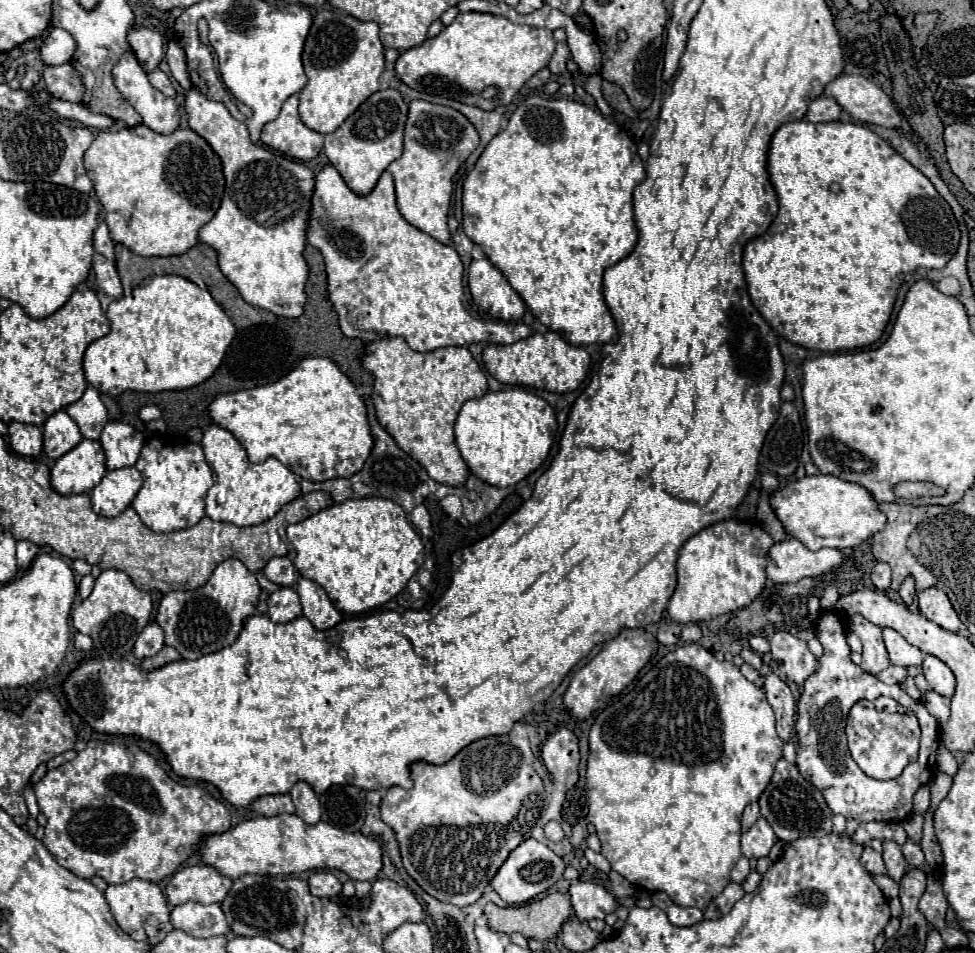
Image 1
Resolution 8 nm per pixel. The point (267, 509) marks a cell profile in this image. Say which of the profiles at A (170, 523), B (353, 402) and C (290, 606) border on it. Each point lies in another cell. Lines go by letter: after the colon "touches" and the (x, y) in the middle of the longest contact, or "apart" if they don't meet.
A: touches (212, 476)
B: touches (246, 453)
C: apart

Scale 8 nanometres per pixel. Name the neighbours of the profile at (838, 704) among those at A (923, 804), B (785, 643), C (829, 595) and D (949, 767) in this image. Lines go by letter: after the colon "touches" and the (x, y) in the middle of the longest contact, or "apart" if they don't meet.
A: touches (914, 795)
B: touches (809, 675)
C: touches (829, 611)
D: touches (936, 755)

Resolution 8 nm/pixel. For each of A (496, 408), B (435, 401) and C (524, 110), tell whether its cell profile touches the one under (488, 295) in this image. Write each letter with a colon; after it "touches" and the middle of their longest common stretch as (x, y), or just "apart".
A: apart
B: apart
C: touches (507, 280)

